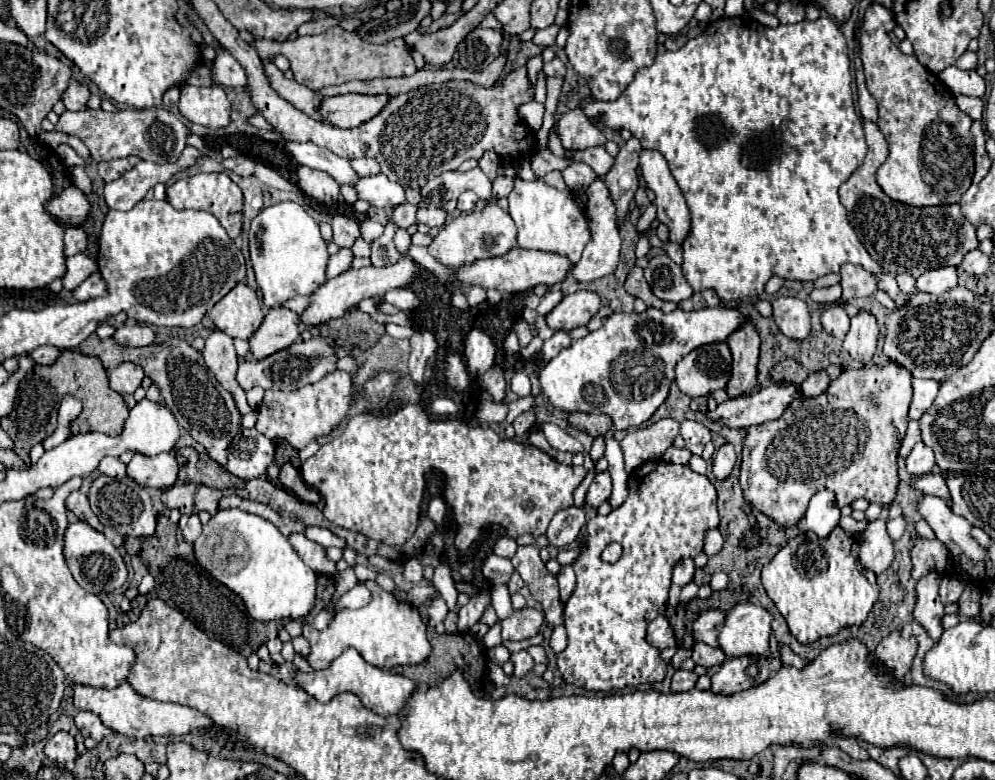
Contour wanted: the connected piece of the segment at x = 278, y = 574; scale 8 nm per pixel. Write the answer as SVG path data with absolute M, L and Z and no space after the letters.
M219 510L205 526L201 536L195 540L195 558L201 568L205 568L217 582L225 584L229 590L241 596L247 612L259 622L273 620L297 620L309 614L315 604L317 574L295 554L287 538L265 518L247 514L243 510Z

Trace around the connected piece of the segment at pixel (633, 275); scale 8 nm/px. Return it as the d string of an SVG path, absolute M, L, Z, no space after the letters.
M637 266L627 274L625 290L627 290L631 296L641 298L647 306L651 306L651 308L659 308L659 310L665 313L672 312L677 308L677 304L659 300L657 296L653 296L653 292L651 292L649 284L647 284L647 282L645 282L645 278L643 278L643 270L641 270L641 268L637 268Z

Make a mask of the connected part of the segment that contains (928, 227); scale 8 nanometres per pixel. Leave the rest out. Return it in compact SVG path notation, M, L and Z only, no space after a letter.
M863 122L863 128L867 140L867 156L863 164L851 174L851 178L839 188L841 204L845 206L849 224L853 226L861 244L887 272L893 274L909 272L917 278L935 266L959 266L963 256L979 246L975 226L963 218L957 204L913 208L891 200L875 182L875 170L889 156L887 140L875 122Z

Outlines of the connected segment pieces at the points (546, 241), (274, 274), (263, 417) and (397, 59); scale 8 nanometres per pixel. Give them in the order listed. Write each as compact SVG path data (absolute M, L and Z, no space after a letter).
M515 178L515 186L507 198L509 198L509 214L517 226L519 248L557 252L571 258L573 264L579 262L581 252L589 242L591 234L583 210L569 198L567 192L547 186L543 180L525 182L521 178Z
M279 202L263 208L251 222L249 230L251 264L257 284L263 292L263 306L275 308L295 296L309 296L325 284L329 260L327 244L319 234L319 224L295 202Z
M335 370L333 374L325 376L323 380L303 386L293 392L267 390L257 408L255 428L271 440L275 440L275 438L287 440L293 448L301 450L311 440L317 440L319 436L327 436L339 426L339 422L347 416L347 412L353 404L353 394L355 394L355 386L353 386L351 374L343 372L343 370Z
M339 26L319 34L319 36L299 36L283 42L253 38L254 48L260 58L266 59L283 54L291 62L291 72L295 80L311 90L323 86L343 84L349 80L371 80L371 78L389 78L389 76L411 76L417 72L411 54L405 48L405 40L391 40L385 44L365 42L357 32L347 32Z

